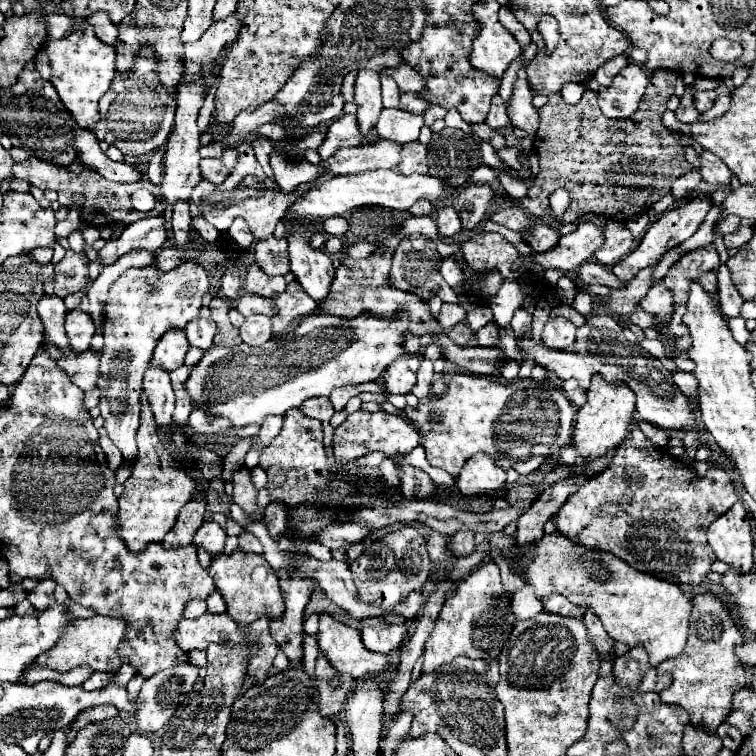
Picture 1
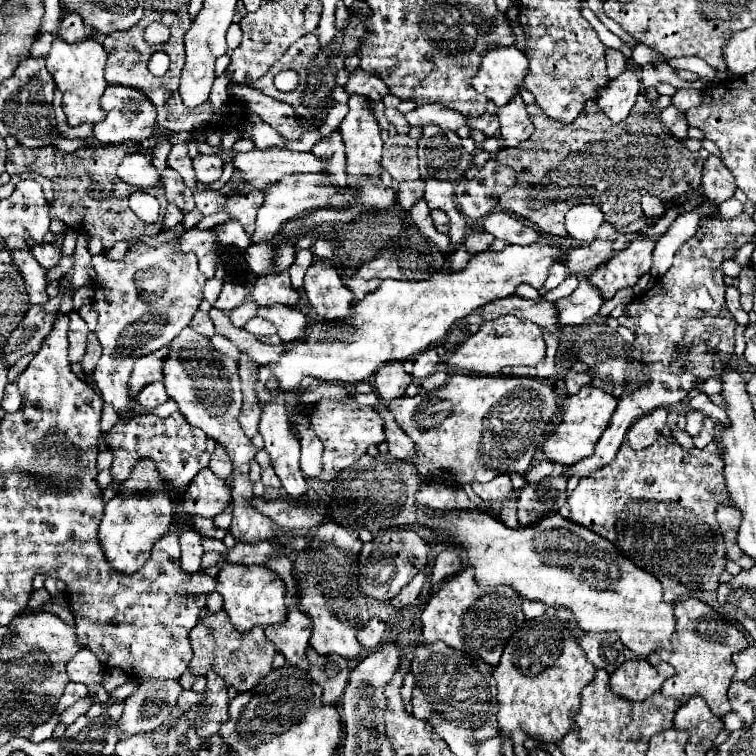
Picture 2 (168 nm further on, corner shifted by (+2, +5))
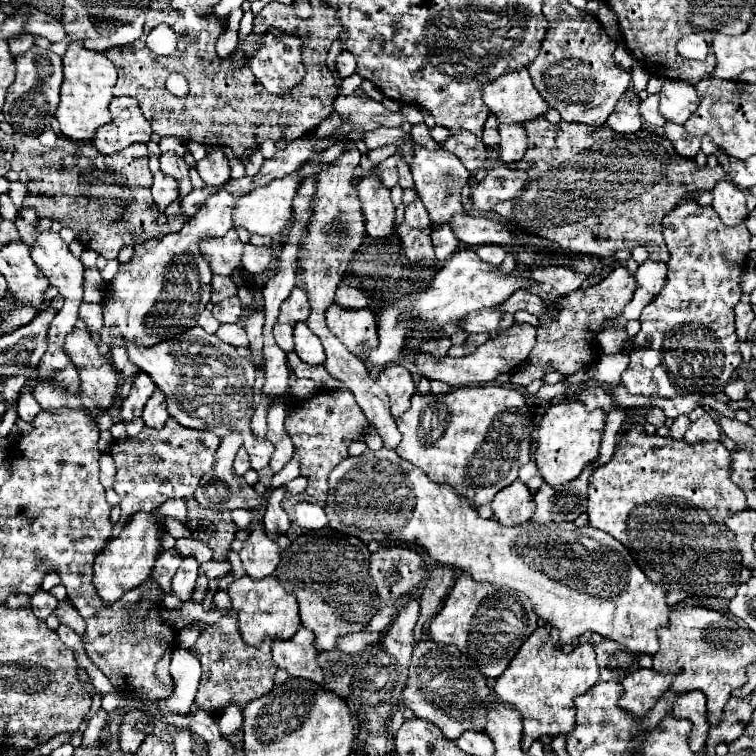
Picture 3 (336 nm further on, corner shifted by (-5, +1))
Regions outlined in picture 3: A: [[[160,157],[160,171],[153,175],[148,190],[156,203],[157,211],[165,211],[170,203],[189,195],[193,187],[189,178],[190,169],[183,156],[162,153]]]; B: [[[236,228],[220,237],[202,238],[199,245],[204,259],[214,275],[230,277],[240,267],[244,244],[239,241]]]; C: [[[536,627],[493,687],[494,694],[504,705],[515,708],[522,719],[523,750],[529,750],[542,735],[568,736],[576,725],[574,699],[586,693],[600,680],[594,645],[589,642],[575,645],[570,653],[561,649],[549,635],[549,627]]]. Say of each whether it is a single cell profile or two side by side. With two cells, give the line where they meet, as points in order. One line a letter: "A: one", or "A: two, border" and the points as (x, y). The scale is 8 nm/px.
A: two, border (160, 171), (168, 174), (176, 183), (177, 196), (179, 198)
B: one
C: one

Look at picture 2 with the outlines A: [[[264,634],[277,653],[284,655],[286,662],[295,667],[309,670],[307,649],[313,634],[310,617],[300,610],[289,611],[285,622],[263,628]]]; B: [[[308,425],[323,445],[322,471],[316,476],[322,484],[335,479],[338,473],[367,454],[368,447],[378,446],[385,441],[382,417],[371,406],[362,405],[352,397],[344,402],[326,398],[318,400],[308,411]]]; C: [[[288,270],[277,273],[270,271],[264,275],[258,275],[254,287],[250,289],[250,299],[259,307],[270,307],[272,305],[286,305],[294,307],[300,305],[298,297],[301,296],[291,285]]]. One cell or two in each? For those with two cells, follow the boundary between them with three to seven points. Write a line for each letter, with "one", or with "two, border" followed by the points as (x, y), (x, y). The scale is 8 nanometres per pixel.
A: one
B: one
C: one

